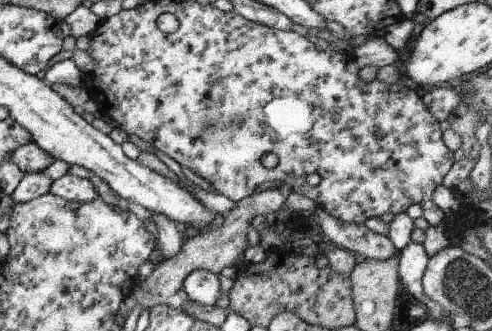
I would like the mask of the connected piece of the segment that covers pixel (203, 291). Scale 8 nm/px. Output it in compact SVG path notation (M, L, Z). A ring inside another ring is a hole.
M205 269L191 271L185 276L182 288L191 301L202 305L214 305L221 296L217 276Z

